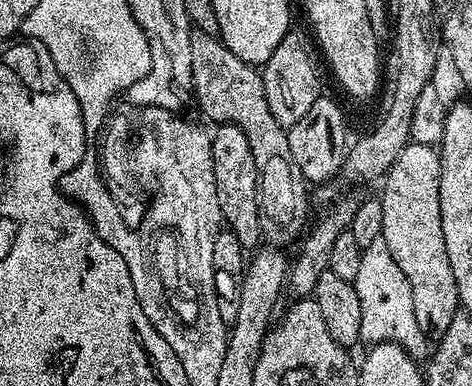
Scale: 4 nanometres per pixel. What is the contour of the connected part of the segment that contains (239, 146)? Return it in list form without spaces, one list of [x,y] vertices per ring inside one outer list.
[[[222,124],[215,130],[218,131],[213,131],[210,147],[216,176],[216,200],[220,204],[222,221],[225,229],[232,231],[243,248],[257,247],[262,230],[264,234],[264,223],[258,211],[258,173],[252,147],[248,144],[248,136],[244,136],[238,126]]]

